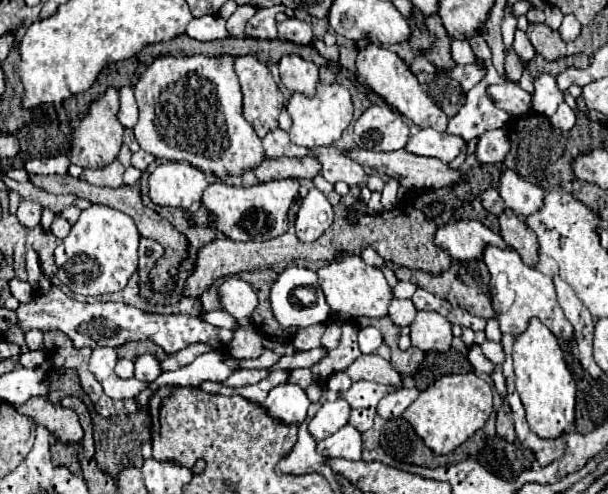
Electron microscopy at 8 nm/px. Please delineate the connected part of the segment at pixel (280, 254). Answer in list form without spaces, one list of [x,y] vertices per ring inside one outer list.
[[[351,186],[349,194],[341,198],[341,202],[335,206],[335,222],[333,226],[315,242],[311,244],[303,244],[297,240],[295,236],[295,212],[298,212],[301,206],[301,197],[298,196],[295,204],[291,206],[289,212],[289,230],[273,240],[265,240],[265,242],[235,242],[231,238],[217,238],[211,244],[203,246],[199,250],[197,256],[197,264],[195,264],[195,272],[189,276],[187,284],[185,284],[185,296],[191,298],[201,298],[201,294],[217,280],[223,276],[231,276],[243,270],[263,270],[263,268],[273,268],[277,274],[281,274],[287,266],[303,266],[309,270],[319,270],[321,266],[329,264],[335,260],[335,256],[339,252],[347,252],[347,254],[355,254],[361,256],[361,250],[371,246],[383,260],[393,262],[395,266],[405,266],[411,270],[423,270],[427,274],[441,274],[443,270],[447,270],[451,266],[451,256],[435,246],[433,238],[435,238],[435,222],[427,220],[423,216],[421,210],[415,208],[395,208],[389,212],[383,212],[379,216],[369,216],[369,214],[355,214],[355,224],[349,222],[351,216],[351,206],[357,200],[357,192],[359,186]]]

